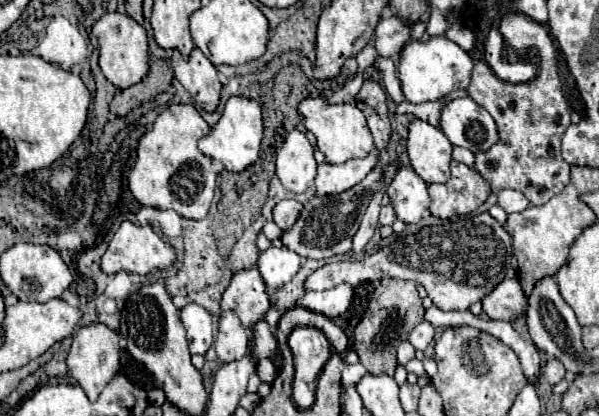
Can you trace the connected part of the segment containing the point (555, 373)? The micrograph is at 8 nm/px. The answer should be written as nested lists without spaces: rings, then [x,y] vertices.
[[[549,359],[549,361],[541,367],[541,373],[543,373],[543,377],[545,377],[551,385],[555,385],[555,383],[559,383],[559,381],[563,379],[565,367],[563,367],[563,363],[561,363],[559,359]]]

